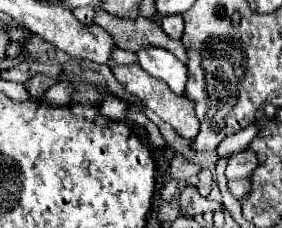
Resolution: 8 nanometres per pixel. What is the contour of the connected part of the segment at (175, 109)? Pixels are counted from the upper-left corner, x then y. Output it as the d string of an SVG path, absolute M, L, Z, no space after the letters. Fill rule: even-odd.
M113 64L111 66L113 76L117 78L117 82L131 94L137 96L141 102L145 102L145 106L149 110L153 110L161 120L165 120L167 124L171 124L171 128L185 140L193 140L199 132L199 120L195 116L195 104L191 104L187 100L187 96L175 96L167 84L163 84L163 80L155 80L153 76L147 76L147 72L143 72L143 68L139 68L139 64L131 64L131 66L119 66Z

